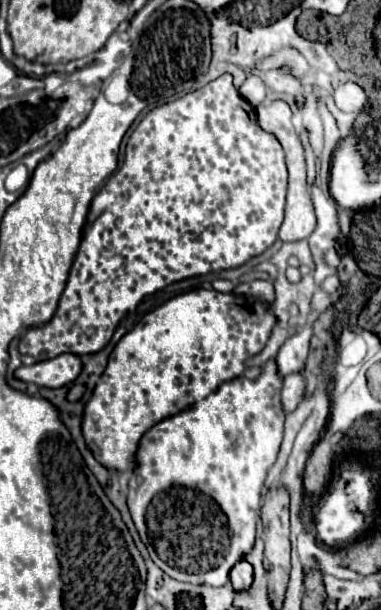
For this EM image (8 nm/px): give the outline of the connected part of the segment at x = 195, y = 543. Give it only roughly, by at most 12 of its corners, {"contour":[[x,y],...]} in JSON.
{"contour":[[275,360],[155,424],[129,512],[161,570],[221,586],[283,436]]}

